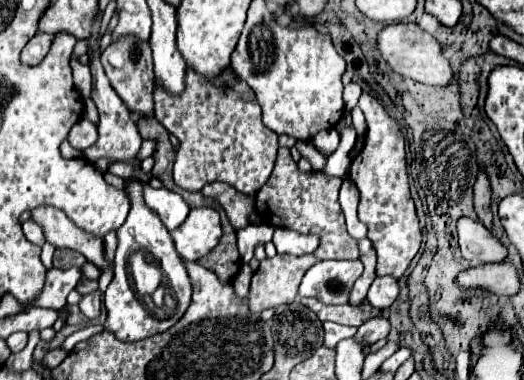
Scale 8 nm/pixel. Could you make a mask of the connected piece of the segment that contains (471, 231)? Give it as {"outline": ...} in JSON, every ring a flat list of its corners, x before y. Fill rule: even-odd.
{"outline":[[461,216,457,220,457,234,461,256,471,264,501,262,507,256,507,248,477,220]]}

